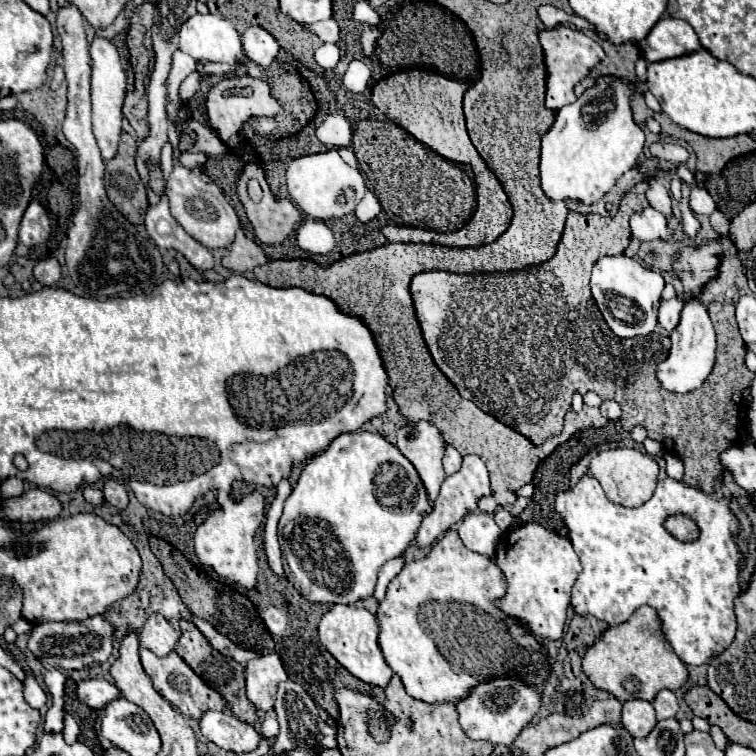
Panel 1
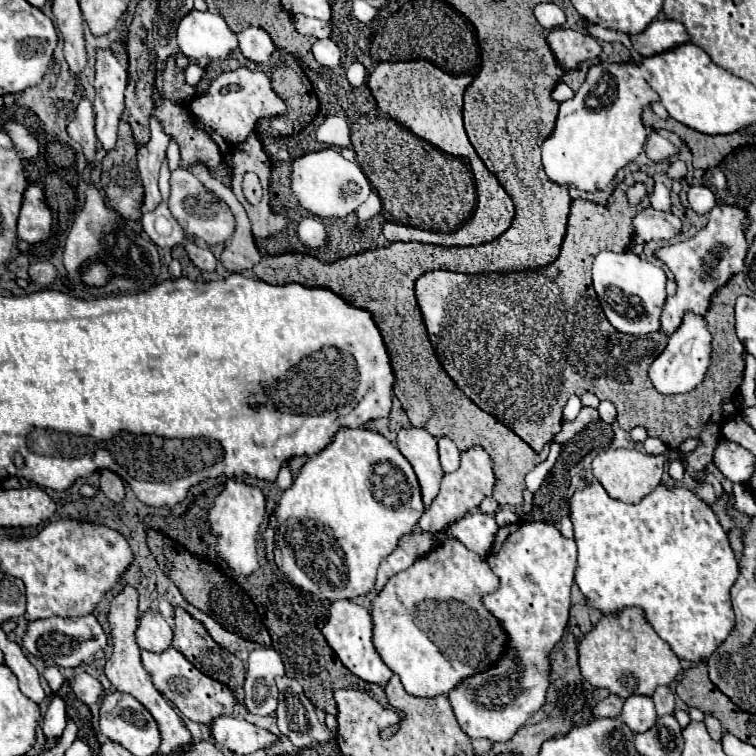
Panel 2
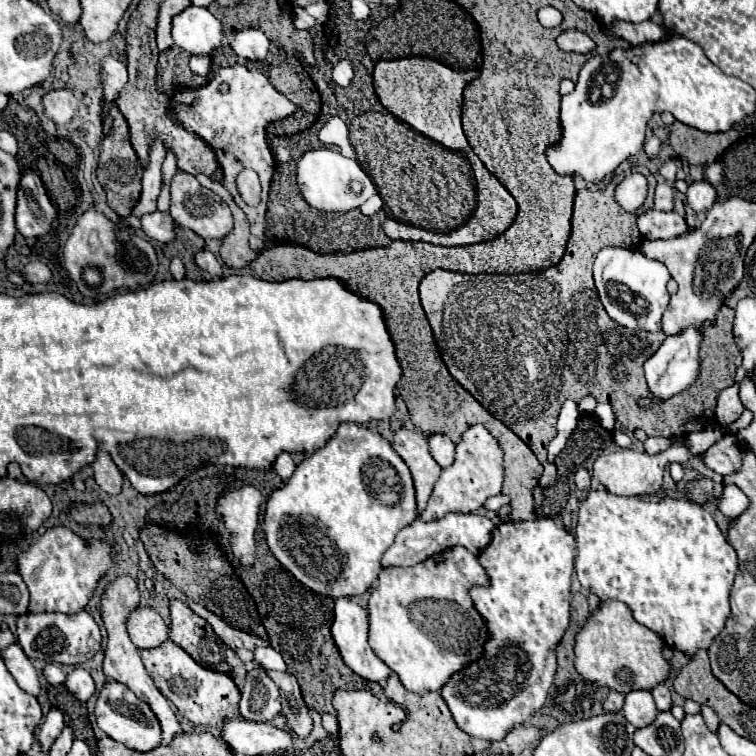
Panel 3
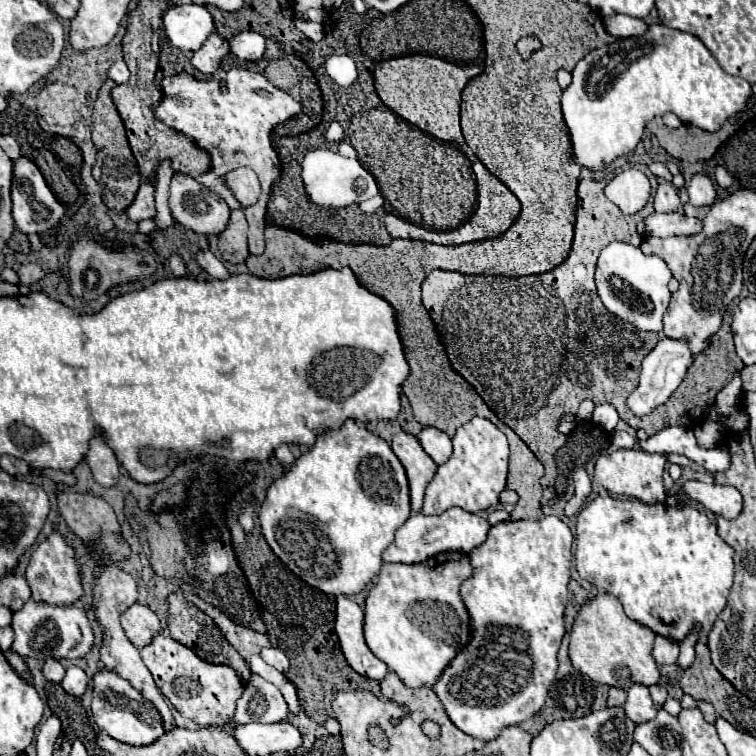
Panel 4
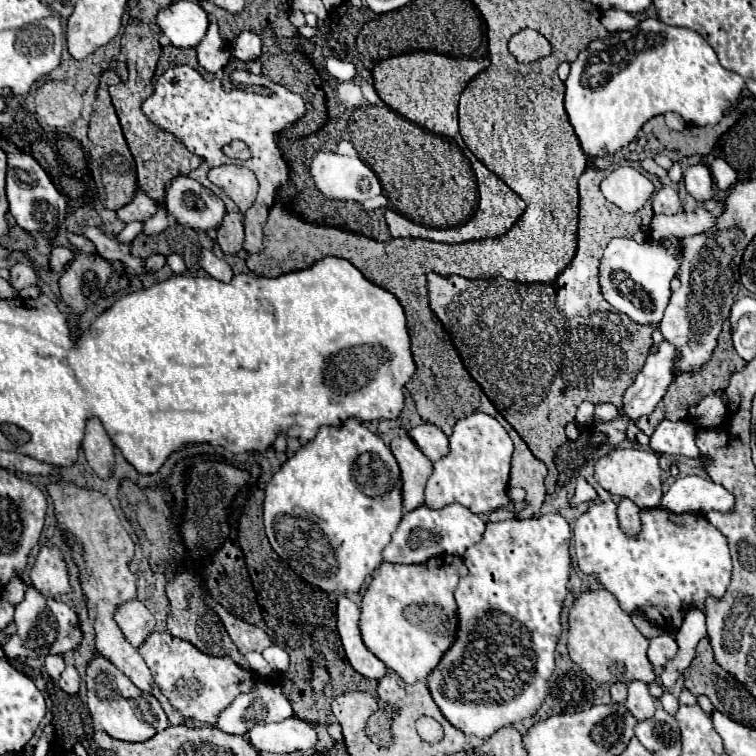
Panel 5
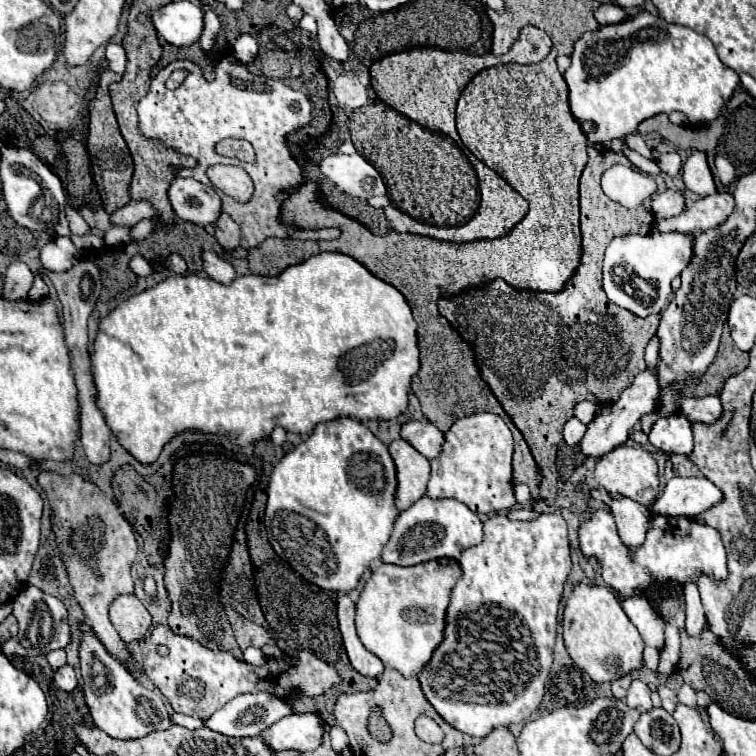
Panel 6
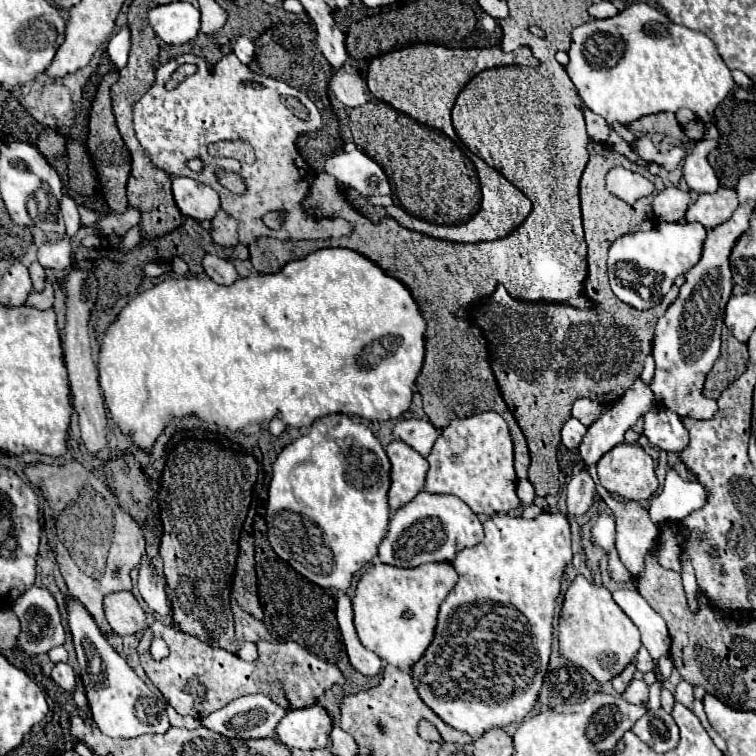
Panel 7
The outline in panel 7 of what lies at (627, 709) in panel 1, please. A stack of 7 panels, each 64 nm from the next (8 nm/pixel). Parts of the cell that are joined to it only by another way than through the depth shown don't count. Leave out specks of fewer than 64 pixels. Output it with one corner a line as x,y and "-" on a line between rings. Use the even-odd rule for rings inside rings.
632,680
626,688
626,692
622,694
622,698
626,702
632,702
632,704
642,704
648,700
648,686
644,680

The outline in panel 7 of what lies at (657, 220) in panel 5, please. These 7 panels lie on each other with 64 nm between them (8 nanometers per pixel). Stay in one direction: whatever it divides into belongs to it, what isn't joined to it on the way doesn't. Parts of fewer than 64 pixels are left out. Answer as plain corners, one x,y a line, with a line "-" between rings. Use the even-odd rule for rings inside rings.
718,188
712,194
700,194
698,200
688,208
684,220
700,222
706,228
714,228
726,222
738,206
738,194
734,188

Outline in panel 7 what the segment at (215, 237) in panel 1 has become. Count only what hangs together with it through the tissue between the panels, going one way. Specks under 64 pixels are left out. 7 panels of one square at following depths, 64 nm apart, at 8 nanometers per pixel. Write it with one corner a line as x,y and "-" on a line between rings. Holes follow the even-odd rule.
174,178
172,194
180,212
196,220
212,220
220,210
218,194
210,186
200,184
192,178

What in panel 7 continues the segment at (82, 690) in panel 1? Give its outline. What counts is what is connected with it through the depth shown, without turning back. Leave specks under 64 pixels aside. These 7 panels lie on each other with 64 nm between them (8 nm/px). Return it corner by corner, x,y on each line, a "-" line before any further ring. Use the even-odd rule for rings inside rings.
66,662
54,664
54,668
52,668
52,680
54,680
58,686
62,686
64,690
70,690
70,692
72,692
72,690
76,688
74,672
72,672
70,664
66,664

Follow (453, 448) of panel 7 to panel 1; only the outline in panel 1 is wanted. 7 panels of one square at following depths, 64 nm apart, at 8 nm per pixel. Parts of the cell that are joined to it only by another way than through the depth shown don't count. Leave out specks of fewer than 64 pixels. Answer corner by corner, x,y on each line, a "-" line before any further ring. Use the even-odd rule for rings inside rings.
464,456
462,468
456,474
446,476
446,480
442,482
440,494
432,502
432,512
426,514
420,524
420,530
416,534
416,546
424,548
424,546
430,546
432,542
436,542
438,536
442,536
446,530
450,530
468,512
474,512
478,508
478,500
488,494
490,494
490,478
488,478
488,468
486,468
484,460
480,456

